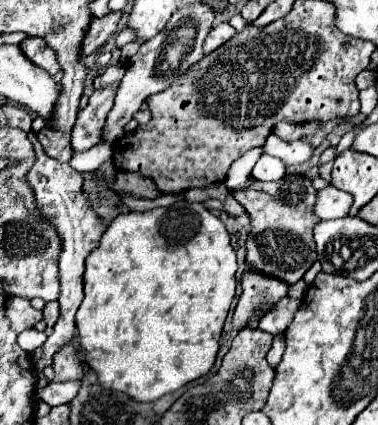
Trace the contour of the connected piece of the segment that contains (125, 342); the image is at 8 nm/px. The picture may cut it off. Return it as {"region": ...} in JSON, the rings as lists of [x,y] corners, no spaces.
{"region":[[[179,200],[169,208],[119,214],[109,224],[109,228],[103,234],[99,248],[95,252],[91,252],[91,258],[87,258],[85,264],[87,264],[85,276],[83,276],[85,278],[85,298],[77,310],[75,328],[77,328],[77,336],[81,340],[81,346],[85,350],[85,362],[97,374],[97,380],[103,388],[123,392],[137,402],[153,402],[165,394],[179,390],[187,382],[193,382],[201,376],[205,376],[211,370],[211,366],[215,364],[217,352],[219,352],[219,338],[223,332],[223,324],[225,324],[225,318],[229,314],[231,300],[235,296],[237,260],[235,260],[235,250],[229,244],[229,234],[225,230],[225,224],[217,216],[213,216],[203,204],[189,204],[185,200]]]}

